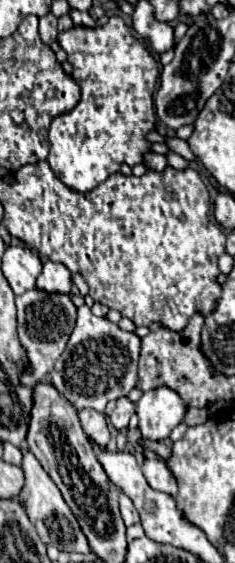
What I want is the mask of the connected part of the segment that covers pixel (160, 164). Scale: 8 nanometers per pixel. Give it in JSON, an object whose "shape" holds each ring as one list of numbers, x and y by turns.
{"shape":[[150,152,146,156,146,166,152,168,152,170,156,170,156,172,164,172,168,168,168,160,166,160,166,156,160,156,156,152]]}

